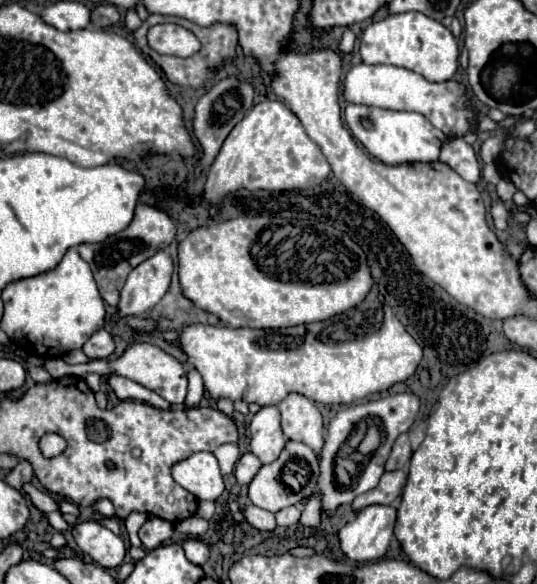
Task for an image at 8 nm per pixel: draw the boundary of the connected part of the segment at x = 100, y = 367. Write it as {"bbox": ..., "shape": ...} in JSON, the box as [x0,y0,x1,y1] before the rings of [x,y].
{"bbox":[44,341,188,405],"shape":[[[136,341],[134,345],[130,345],[124,355],[120,359],[104,359],[104,361],[88,361],[86,365],[70,365],[62,359],[46,359],[44,361],[44,367],[48,369],[48,373],[54,377],[54,379],[60,379],[60,377],[68,377],[68,375],[74,375],[74,377],[84,377],[86,373],[98,373],[98,375],[120,375],[120,377],[128,377],[140,385],[144,385],[146,389],[150,391],[156,391],[160,397],[164,397],[168,403],[172,405],[182,405],[184,399],[186,399],[186,393],[188,393],[188,379],[186,379],[186,371],[182,367],[182,363],[178,359],[174,359],[172,355],[168,355],[166,351],[162,351],[160,347],[152,345],[152,343],[146,343],[146,341]]]}

